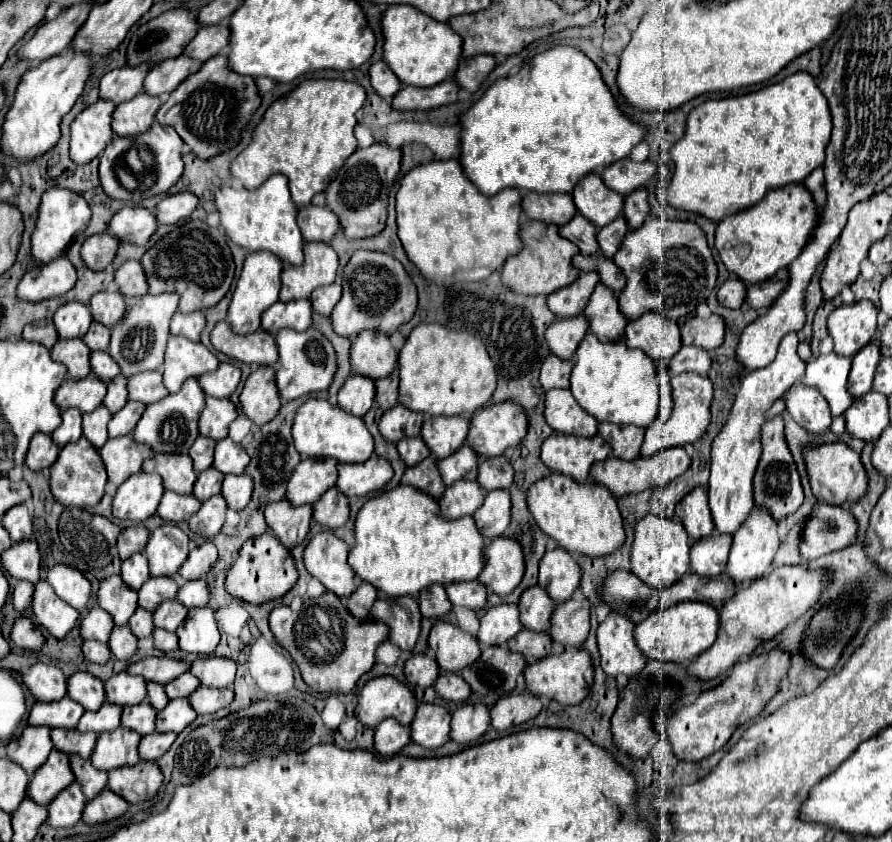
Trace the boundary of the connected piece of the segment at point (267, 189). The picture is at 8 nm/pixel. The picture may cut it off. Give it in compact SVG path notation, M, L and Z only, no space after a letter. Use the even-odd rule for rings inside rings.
M273 174L257 190L235 190L231 186L223 186L215 192L215 204L221 212L221 226L235 244L247 252L269 250L293 266L303 264L305 240L297 226L297 206L291 200L287 176Z

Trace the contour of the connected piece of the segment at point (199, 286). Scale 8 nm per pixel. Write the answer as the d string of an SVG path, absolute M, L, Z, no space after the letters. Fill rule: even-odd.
M189 220L171 230L143 254L141 264L147 274L149 292L177 292L181 296L181 312L195 312L215 306L227 294L235 276L235 262L227 246L227 238L219 228L211 228L205 220Z

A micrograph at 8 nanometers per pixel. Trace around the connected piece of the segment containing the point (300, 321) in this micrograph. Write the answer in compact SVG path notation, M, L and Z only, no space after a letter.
M291 300L291 302L275 302L267 312L261 316L263 328L271 334L279 332L281 328L293 330L307 330L313 324L313 306L309 300Z

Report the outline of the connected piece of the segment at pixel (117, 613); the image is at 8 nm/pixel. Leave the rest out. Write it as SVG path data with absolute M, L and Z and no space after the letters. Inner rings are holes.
M121 576L105 578L101 582L101 586L99 586L99 592L97 592L99 606L113 616L117 626L125 626L127 624L127 620L131 618L131 614L137 608L137 598L139 598L137 590L127 588L123 584Z

